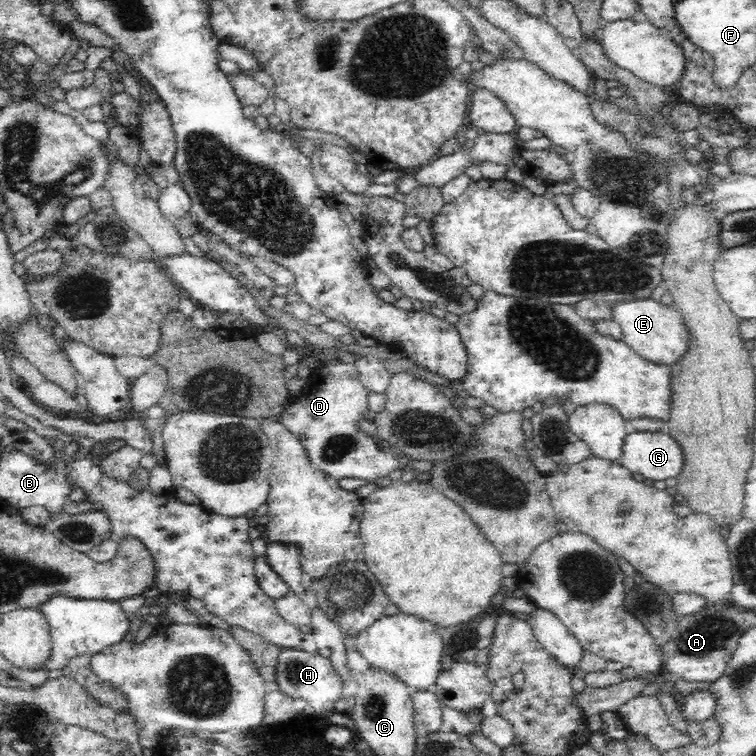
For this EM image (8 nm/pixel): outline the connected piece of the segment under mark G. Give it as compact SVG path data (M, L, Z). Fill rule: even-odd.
M664 432L626 435L620 464L648 480L674 482L684 466L682 447Z

